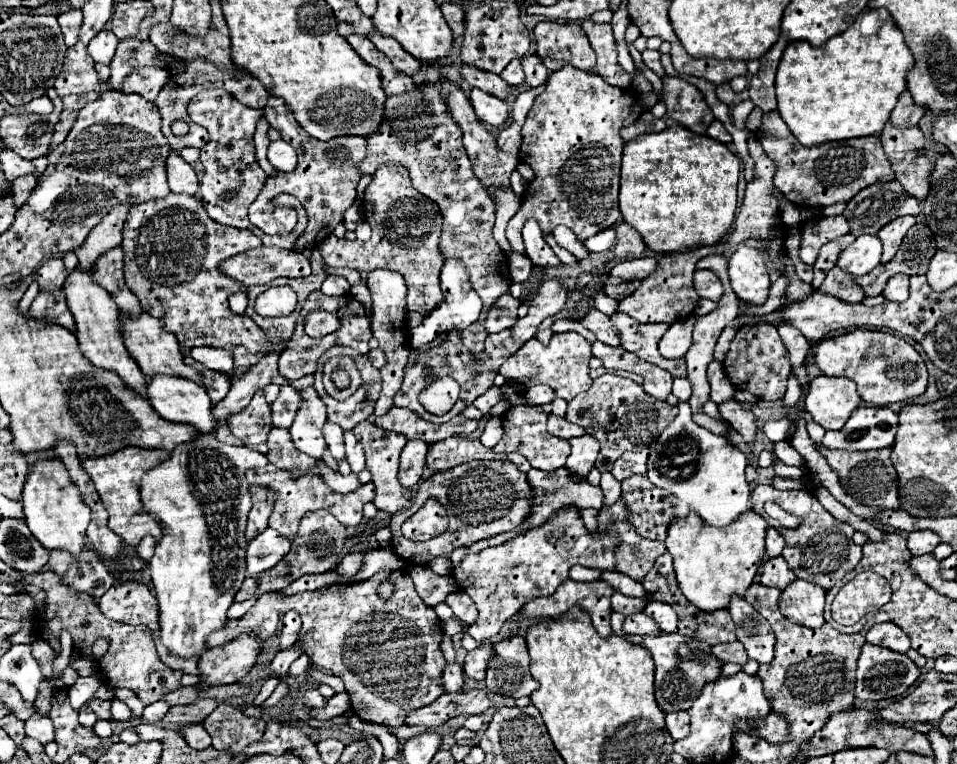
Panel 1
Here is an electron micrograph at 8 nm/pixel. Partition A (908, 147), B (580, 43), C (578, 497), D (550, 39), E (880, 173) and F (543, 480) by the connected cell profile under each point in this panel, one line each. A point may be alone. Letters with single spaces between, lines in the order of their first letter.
A
B D
C F
E

